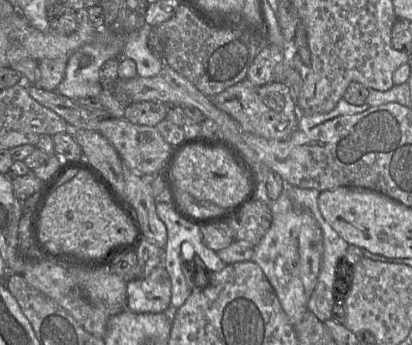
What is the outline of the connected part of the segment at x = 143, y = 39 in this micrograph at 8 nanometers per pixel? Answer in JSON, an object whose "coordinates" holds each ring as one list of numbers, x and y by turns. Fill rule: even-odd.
{"coordinates":[[145,25,126,35,123,39,122,57,120,57,134,60,137,66,137,75,145,78,156,76,164,66,163,59,156,55,149,46,152,28]]}

